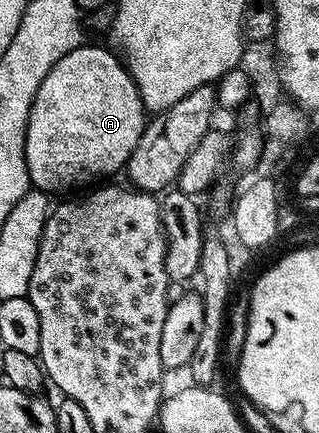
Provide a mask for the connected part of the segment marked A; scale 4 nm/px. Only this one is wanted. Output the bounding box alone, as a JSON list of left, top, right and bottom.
[26,44,148,196]

